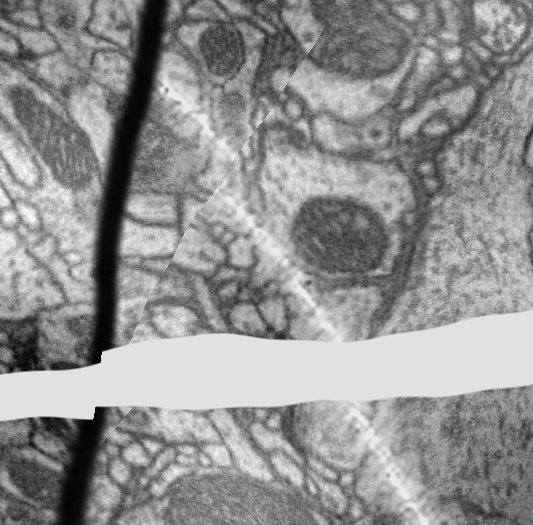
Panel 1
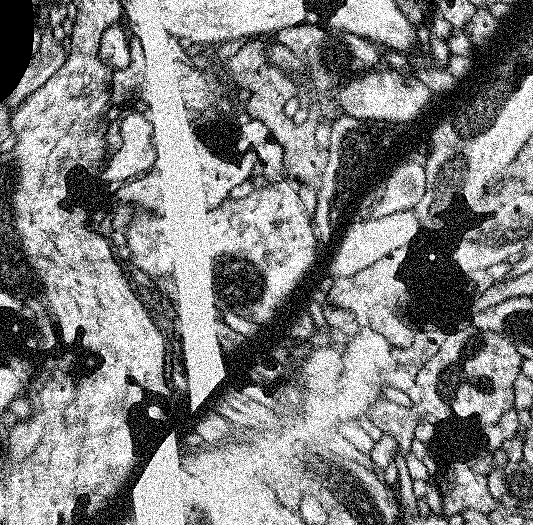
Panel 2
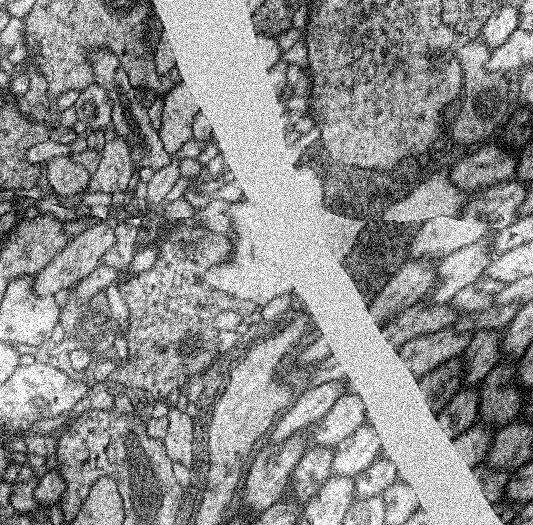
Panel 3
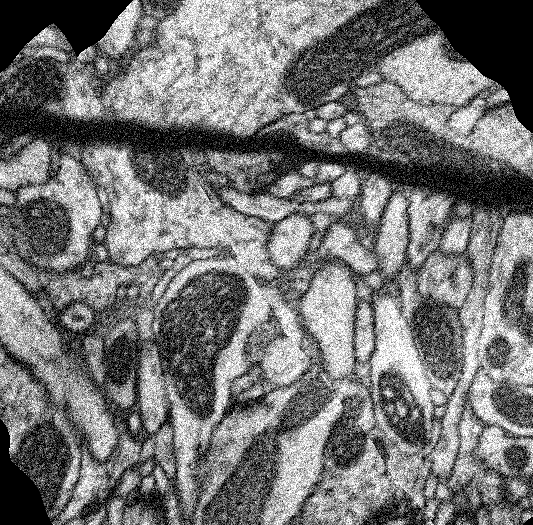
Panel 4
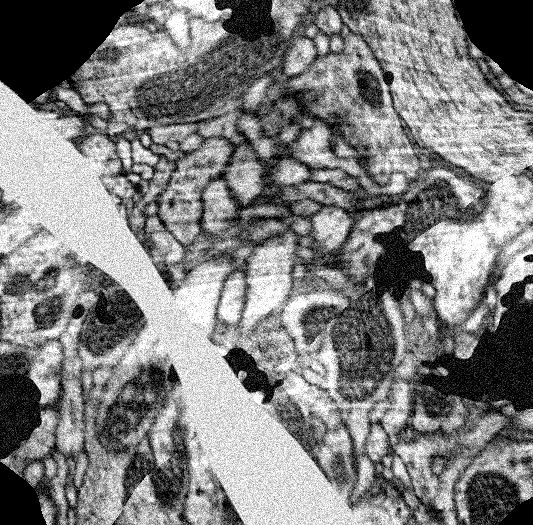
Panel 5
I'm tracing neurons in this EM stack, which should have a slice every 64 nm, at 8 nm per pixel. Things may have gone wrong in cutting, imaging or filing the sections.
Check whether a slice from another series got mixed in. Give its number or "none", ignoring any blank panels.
3

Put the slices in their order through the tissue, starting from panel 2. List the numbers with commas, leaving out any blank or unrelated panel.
2, 4, 5, 1

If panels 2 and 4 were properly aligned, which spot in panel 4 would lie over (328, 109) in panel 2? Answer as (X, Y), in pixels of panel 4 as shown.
(141, 320)

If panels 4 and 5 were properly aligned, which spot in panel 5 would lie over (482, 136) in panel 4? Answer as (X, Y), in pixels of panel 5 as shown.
(166, 60)

